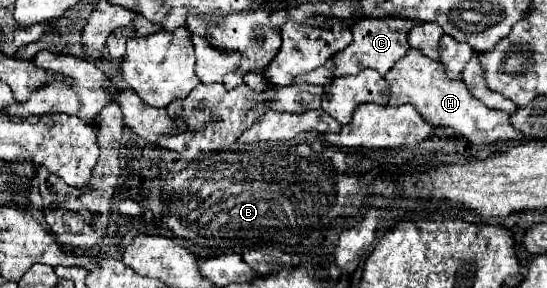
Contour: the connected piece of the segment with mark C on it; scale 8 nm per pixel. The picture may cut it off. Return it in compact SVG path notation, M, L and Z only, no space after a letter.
M386 17L386 19L362 19L362 21L356 21L350 29L352 29L352 43L342 49L340 53L332 55L332 79L338 79L338 77L344 77L344 75L354 75L354 73L360 73L360 69L376 69L380 75L386 75L388 69L400 59L404 57L404 53L410 49L406 37L408 37L408 31L418 25L420 21L416 19L402 19L402 17Z

